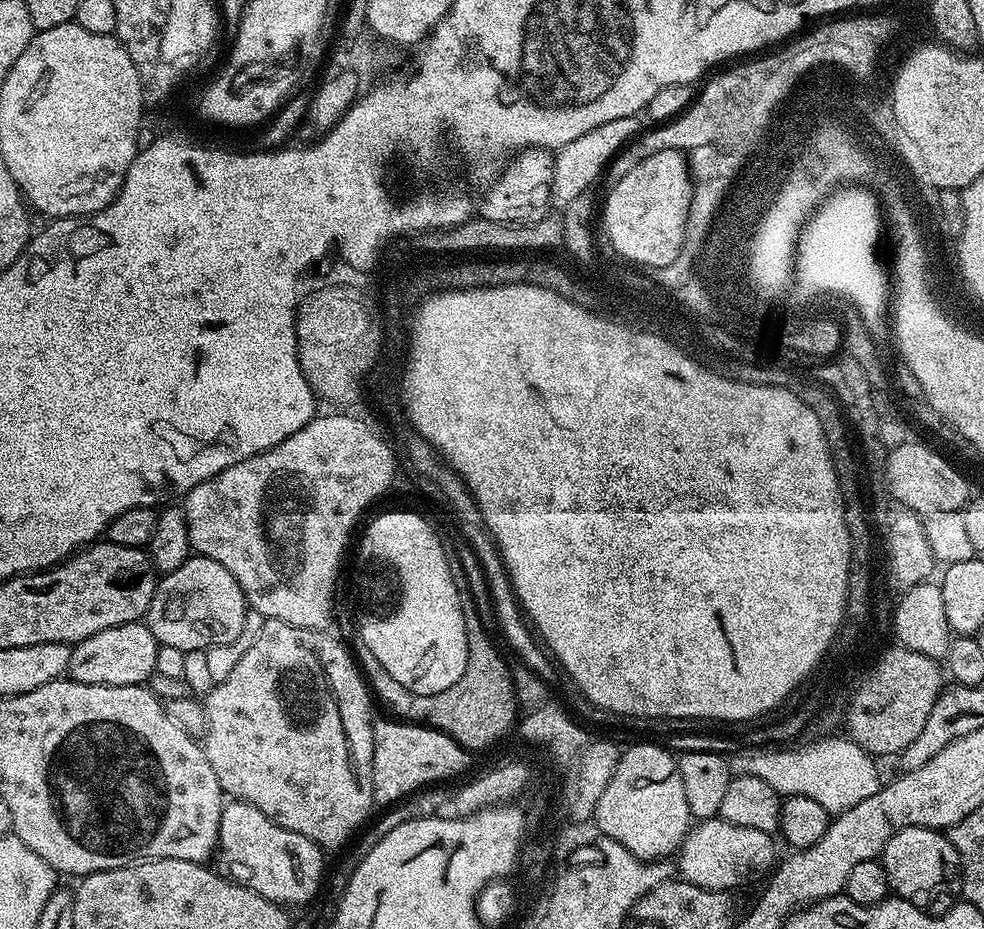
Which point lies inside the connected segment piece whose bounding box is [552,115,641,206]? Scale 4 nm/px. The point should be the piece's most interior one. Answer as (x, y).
(576, 166)

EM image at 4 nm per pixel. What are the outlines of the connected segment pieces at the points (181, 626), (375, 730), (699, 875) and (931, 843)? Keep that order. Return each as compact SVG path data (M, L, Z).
M192 554L178 570L163 573L157 579L146 623L157 645L174 646L186 653L234 642L242 634L242 622L246 622L248 610L248 601L234 574L214 562L214 558Z
M373 719L370 729L374 742L372 798L377 805L395 806L429 786L439 785L441 783L439 780L451 781L448 780L451 776L467 770L469 753L445 732L439 732L423 724L387 719Z
M718 816L699 821L689 829L678 849L679 875L699 888L733 890L754 874L765 875L775 865L777 856L773 839L775 837L769 832L730 823Z
M904 828L900 832L895 832L886 842L882 853L882 863L886 870L888 887L897 897L917 898L923 892L932 892L947 876L957 875L958 857L956 848L951 839L943 831L935 828Z

